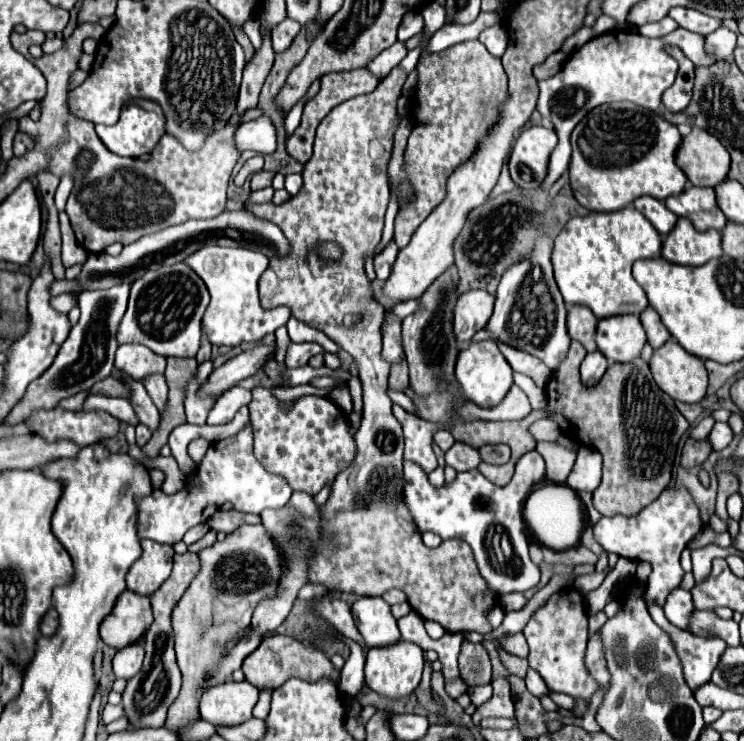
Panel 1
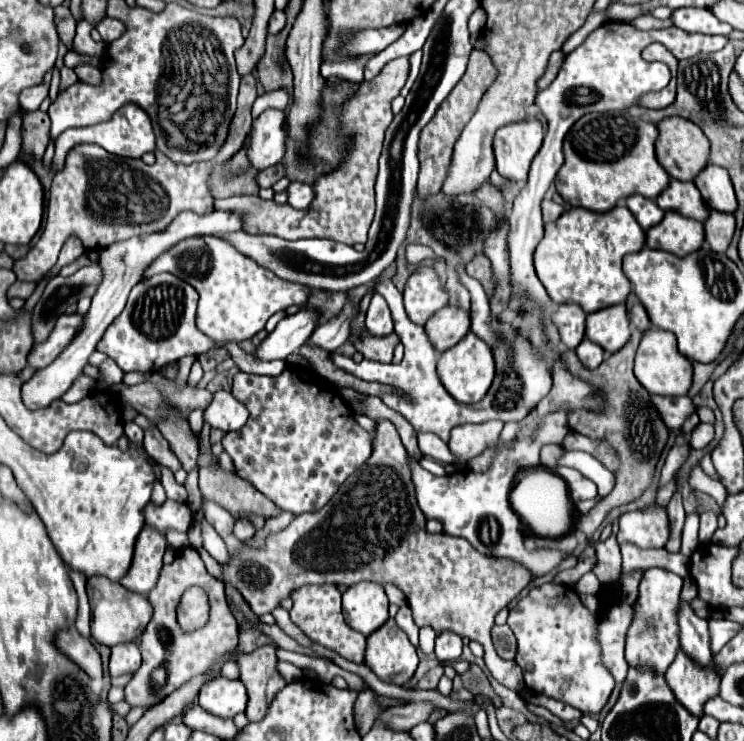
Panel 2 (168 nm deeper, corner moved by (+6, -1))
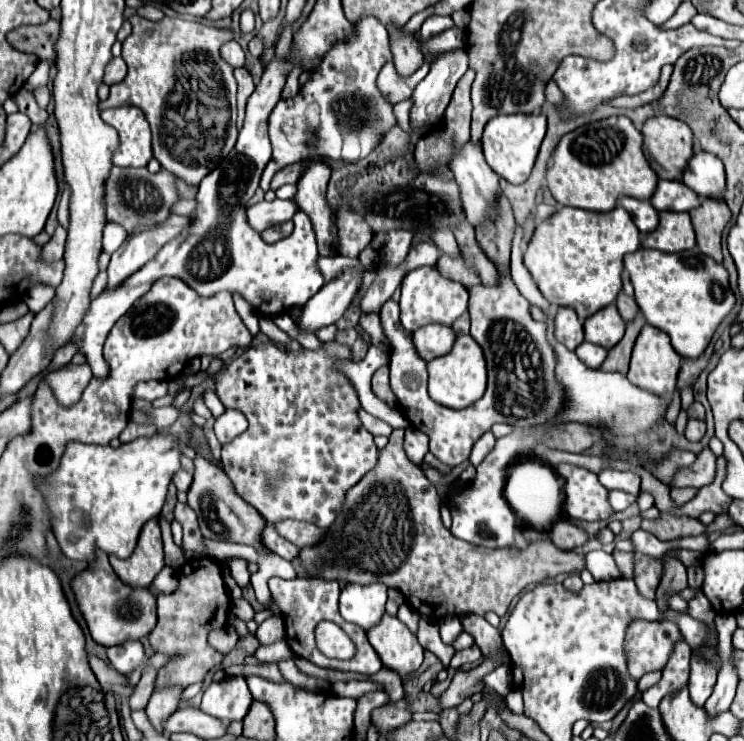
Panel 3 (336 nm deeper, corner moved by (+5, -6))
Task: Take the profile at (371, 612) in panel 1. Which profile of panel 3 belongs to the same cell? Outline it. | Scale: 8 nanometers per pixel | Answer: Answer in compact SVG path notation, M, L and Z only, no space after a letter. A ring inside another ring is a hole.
M353 583L341 591L339 611L345 621L369 631L385 615L385 603L387 603L387 587L383 587L383 583L375 585Z

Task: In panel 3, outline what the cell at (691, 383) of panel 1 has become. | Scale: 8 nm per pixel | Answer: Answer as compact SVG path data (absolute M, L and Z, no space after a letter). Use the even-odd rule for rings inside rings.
M645 325L643 331L637 337L637 343L633 347L633 357L631 357L631 369L627 373L627 379L645 391L651 391L655 395L667 395L671 397L677 389L677 375L681 369L681 357L679 353L671 347L671 339L667 333L659 331L653 325Z

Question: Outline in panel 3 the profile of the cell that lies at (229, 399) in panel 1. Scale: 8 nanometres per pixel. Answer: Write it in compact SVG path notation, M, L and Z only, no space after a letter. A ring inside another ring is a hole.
M225 409L225 413L215 419L215 435L221 445L229 443L237 435L241 435L245 429L247 429L247 417L241 411Z

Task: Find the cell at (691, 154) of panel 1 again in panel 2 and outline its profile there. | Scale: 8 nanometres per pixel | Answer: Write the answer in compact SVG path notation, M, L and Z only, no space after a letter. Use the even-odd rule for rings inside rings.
M680 116L664 118L656 126L658 126L658 138L654 146L656 146L656 158L660 166L676 180L694 180L696 174L708 164L708 154L710 154L708 138L694 122L684 120Z

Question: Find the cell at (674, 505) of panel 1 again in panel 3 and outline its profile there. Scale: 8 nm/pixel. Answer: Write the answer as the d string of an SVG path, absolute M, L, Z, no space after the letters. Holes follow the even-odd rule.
M685 639L675 643L675 647L669 655L669 661L667 661L667 667L663 669L661 681L641 693L641 699L649 707L657 707L659 701L667 693L673 693L673 691L681 689L683 685L687 685L687 681L689 681L689 657L691 657L689 643L685 643Z

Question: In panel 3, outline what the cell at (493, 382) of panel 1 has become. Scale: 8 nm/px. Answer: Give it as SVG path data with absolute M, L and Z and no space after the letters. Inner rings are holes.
M459 335L453 345L453 351L429 361L427 371L429 371L429 395L433 401L445 407L465 409L471 403L479 401L485 393L485 385L487 385L485 357L479 343L471 335Z

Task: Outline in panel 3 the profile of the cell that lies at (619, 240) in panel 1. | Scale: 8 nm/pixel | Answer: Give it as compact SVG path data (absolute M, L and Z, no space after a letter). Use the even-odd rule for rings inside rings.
M561 207L555 215L541 221L523 253L525 267L533 275L543 297L557 307L571 307L585 321L595 311L615 303L619 297L623 255L641 247L639 229L623 207L609 213Z

